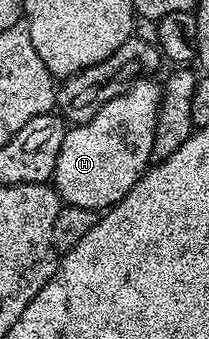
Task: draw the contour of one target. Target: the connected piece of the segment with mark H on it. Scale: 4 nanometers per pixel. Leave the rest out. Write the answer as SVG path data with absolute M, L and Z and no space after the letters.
M148 76L135 79L133 90L109 97L88 122L73 125L62 140L54 175L54 189L67 205L103 212L118 204L152 162L156 113L162 86Z

